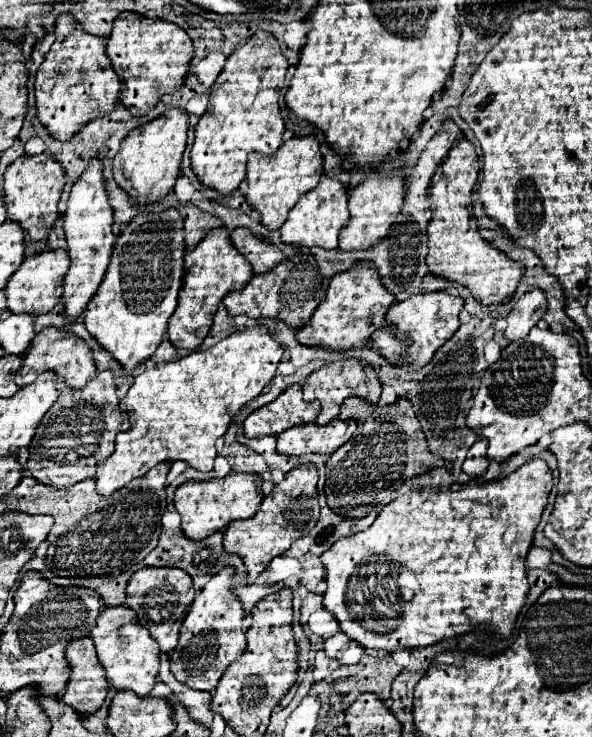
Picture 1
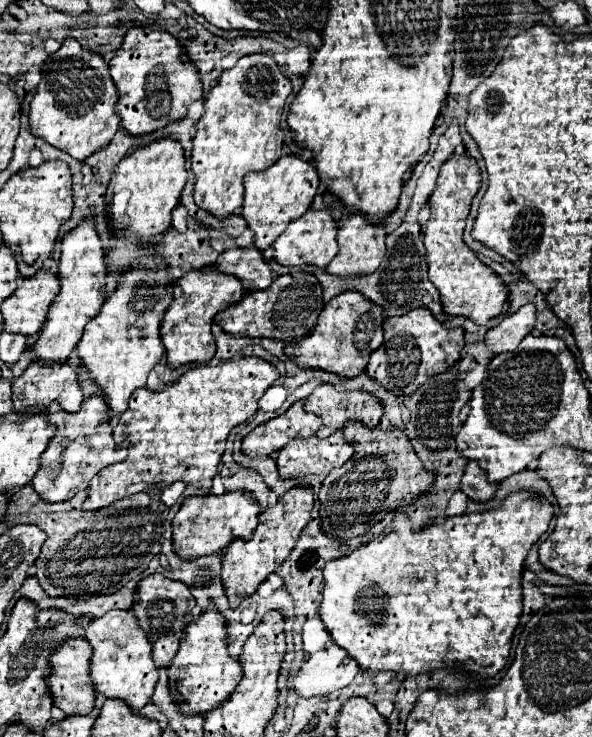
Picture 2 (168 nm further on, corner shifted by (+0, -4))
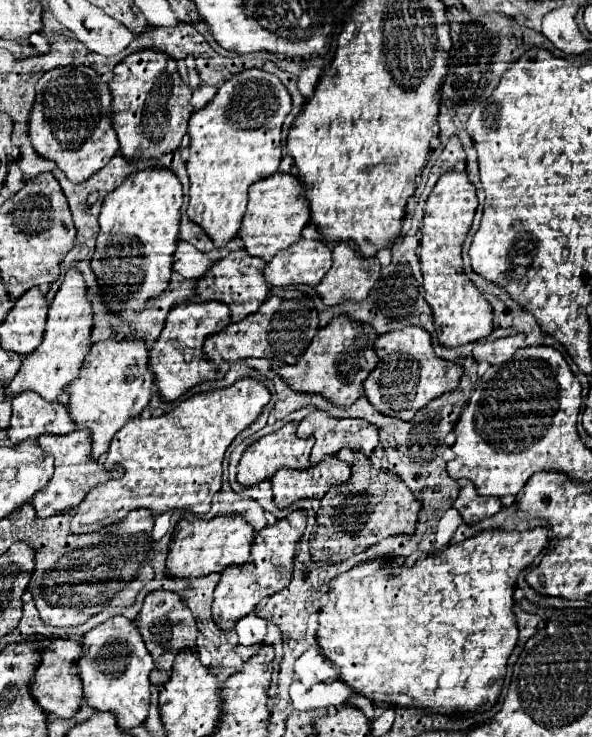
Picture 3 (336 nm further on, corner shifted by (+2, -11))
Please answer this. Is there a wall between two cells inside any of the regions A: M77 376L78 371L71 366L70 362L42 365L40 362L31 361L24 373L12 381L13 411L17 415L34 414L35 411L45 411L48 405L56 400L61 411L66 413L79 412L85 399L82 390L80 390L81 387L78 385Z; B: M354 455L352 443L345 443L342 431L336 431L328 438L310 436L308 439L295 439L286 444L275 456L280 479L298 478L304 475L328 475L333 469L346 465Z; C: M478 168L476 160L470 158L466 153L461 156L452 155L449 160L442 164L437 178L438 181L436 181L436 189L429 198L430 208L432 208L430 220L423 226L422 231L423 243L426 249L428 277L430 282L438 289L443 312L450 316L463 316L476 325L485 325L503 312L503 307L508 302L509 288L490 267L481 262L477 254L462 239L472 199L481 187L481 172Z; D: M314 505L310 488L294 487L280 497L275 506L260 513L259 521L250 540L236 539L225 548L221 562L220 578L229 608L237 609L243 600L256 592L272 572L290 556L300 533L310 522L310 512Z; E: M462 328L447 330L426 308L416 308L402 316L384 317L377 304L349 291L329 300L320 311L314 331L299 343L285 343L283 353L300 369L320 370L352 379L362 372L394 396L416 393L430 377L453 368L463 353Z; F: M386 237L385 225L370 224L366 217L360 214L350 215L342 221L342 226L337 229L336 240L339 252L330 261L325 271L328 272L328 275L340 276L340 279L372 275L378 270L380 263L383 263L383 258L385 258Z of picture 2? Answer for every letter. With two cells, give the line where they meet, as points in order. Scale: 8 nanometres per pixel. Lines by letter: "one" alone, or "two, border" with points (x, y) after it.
A: one
B: one
C: one
D: one
E: two, border (385, 317), (381, 324), (383, 341), (369, 356), (364, 368), (365, 371)
F: one

